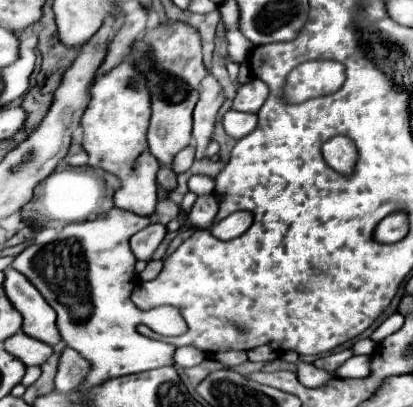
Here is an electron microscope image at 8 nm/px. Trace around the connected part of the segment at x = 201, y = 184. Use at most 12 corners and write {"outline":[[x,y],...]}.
{"outline":[[193,175],[188,188],[197,196],[214,190],[215,181],[207,176]]}

